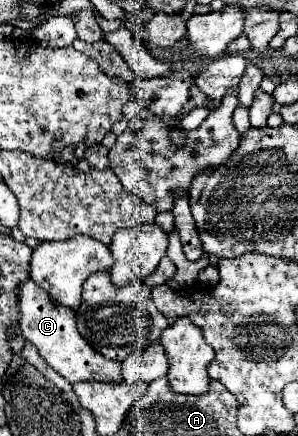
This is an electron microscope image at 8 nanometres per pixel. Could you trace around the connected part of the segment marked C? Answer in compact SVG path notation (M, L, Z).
M24 280L16 288L18 298L18 330L22 338L34 344L40 356L70 384L84 382L84 380L102 380L102 382L122 382L120 376L120 362L106 360L102 354L94 352L90 344L80 336L76 328L76 312L72 308L56 306L50 296L32 280Z

